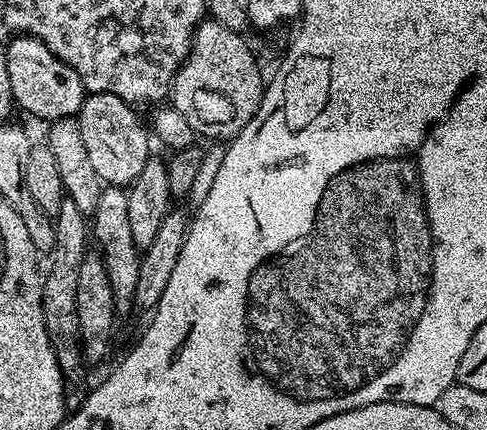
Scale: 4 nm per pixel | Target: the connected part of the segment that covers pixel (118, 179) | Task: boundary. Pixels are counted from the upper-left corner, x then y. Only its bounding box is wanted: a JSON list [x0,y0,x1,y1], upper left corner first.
[76,93,151,187]

